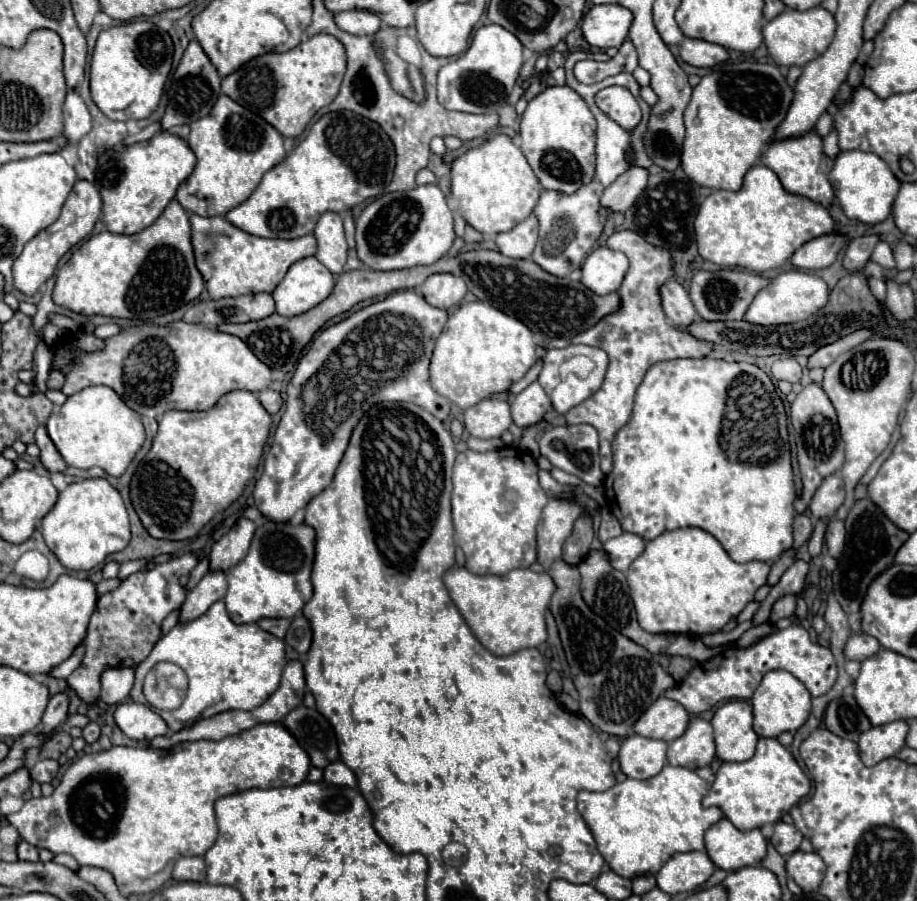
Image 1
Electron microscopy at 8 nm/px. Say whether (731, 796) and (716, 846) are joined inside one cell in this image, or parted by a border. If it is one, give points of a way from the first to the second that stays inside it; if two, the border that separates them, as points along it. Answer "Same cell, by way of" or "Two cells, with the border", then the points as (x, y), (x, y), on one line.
Two cells, with the border (724, 816), (739, 831), (747, 832), (753, 829), (760, 829)

